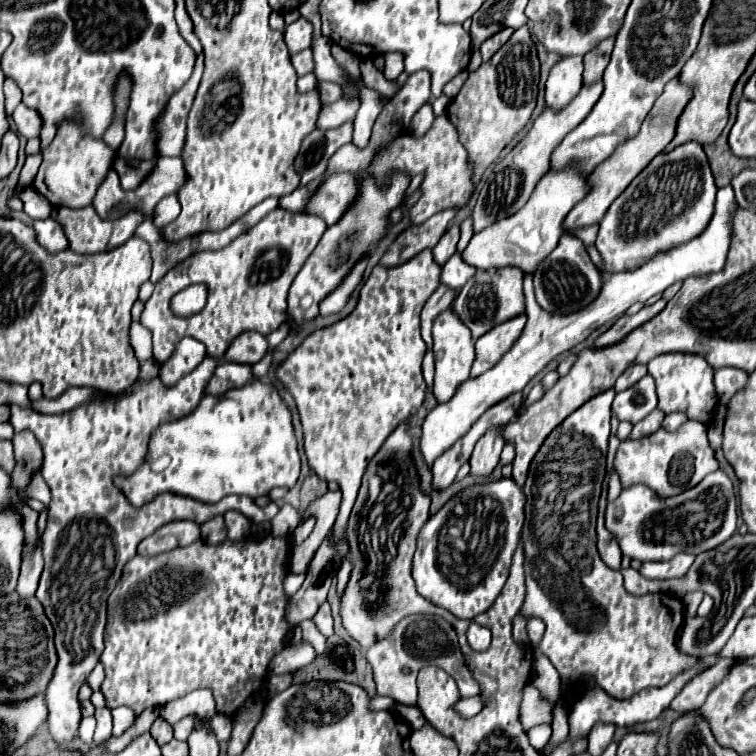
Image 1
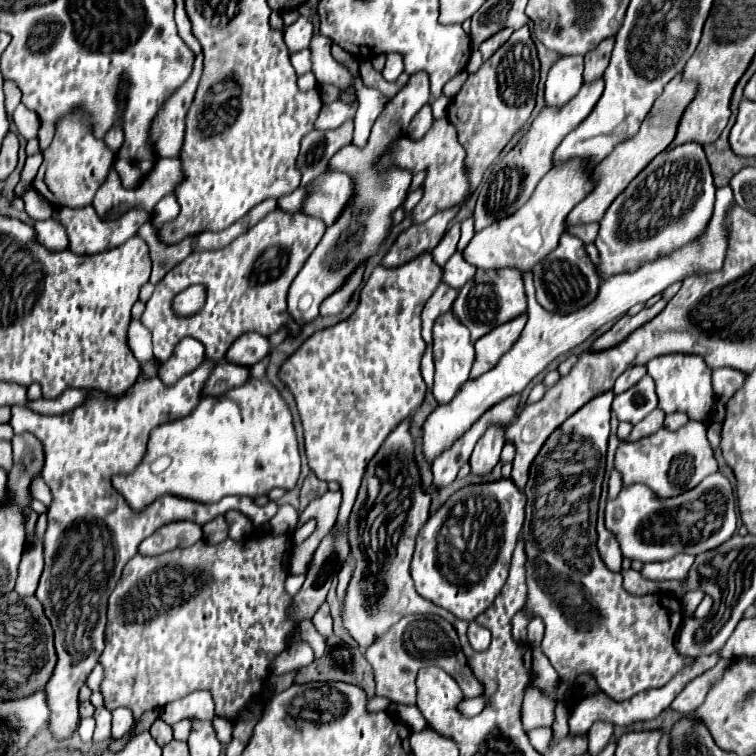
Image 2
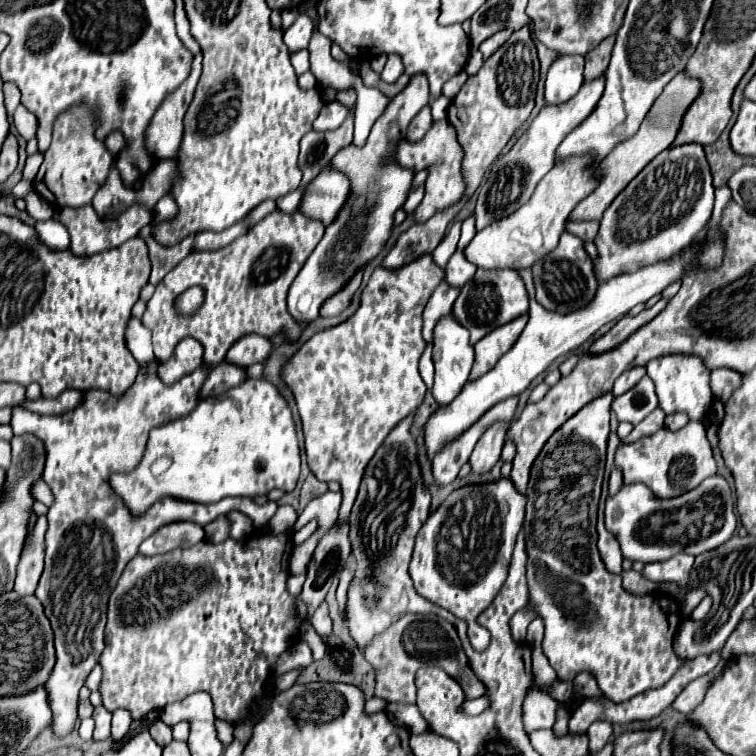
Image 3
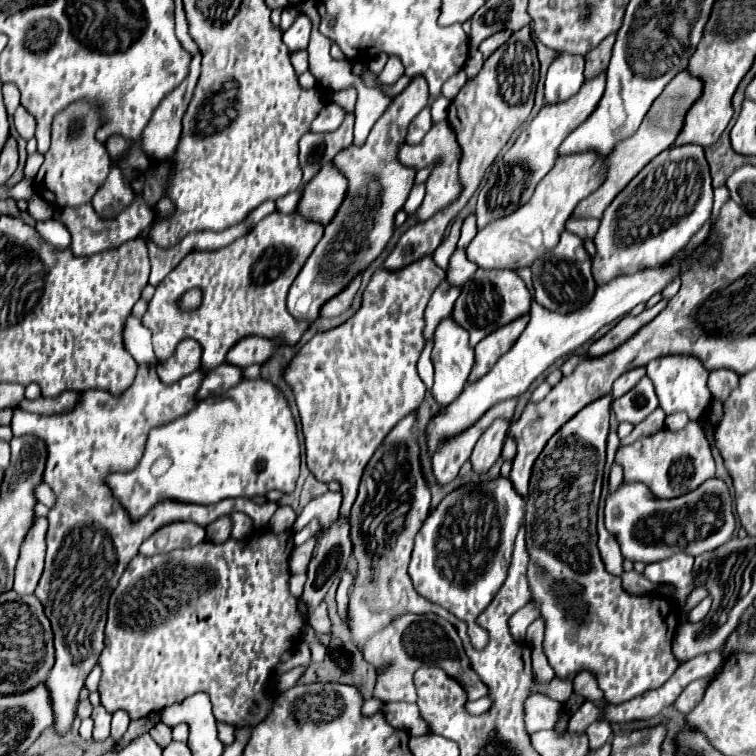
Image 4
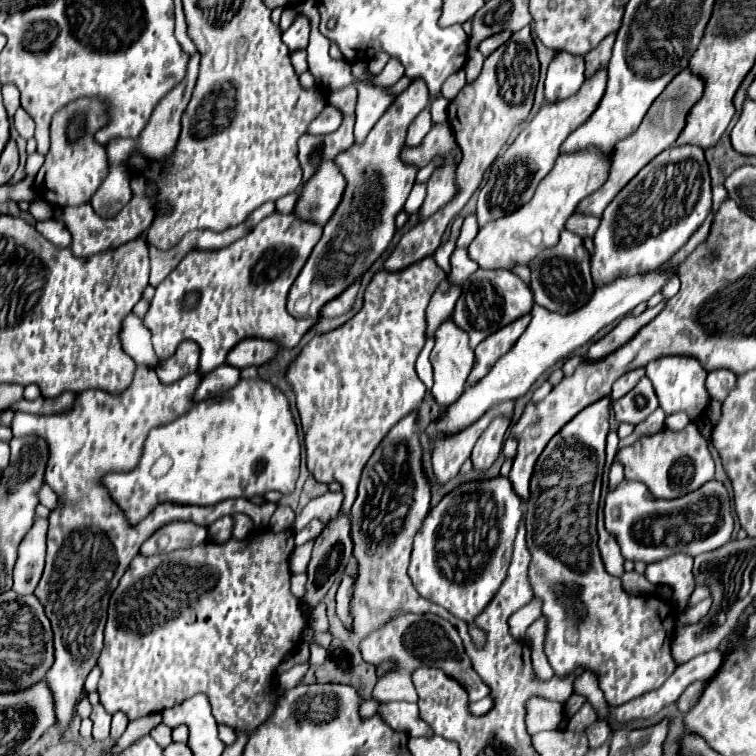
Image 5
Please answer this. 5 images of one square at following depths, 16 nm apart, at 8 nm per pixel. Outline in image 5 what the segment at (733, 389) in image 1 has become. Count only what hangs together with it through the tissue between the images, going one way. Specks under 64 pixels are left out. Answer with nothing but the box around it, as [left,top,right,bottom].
[706,370,736,402]

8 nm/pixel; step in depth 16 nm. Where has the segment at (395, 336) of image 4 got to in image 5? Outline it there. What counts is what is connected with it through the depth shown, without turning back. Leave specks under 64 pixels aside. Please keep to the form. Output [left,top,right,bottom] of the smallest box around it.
[288,256,446,512]

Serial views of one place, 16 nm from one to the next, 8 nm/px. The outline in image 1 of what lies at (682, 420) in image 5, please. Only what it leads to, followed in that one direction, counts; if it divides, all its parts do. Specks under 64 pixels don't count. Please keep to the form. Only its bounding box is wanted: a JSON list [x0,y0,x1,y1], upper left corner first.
[662,414,688,430]

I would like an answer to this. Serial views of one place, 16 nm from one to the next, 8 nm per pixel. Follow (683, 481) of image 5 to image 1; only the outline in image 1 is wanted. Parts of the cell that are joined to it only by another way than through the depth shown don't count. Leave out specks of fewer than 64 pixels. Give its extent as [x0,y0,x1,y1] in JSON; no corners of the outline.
[614,420,718,498]

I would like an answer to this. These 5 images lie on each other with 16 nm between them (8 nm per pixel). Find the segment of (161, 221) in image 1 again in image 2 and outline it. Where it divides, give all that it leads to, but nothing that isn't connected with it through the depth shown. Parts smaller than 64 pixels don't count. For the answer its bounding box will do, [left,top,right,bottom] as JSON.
[154,198,180,226]

